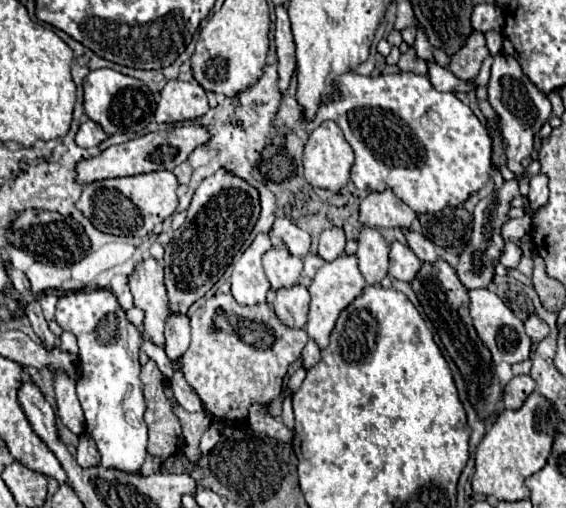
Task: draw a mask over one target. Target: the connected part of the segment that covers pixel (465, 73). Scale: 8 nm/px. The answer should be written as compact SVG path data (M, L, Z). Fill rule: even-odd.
M473 32L473 36L469 36L467 44L461 48L461 52L457 52L457 56L453 56L451 60L451 72L461 78L461 80L469 80L475 78L483 58L489 54L487 46L485 46L485 38L481 32Z

